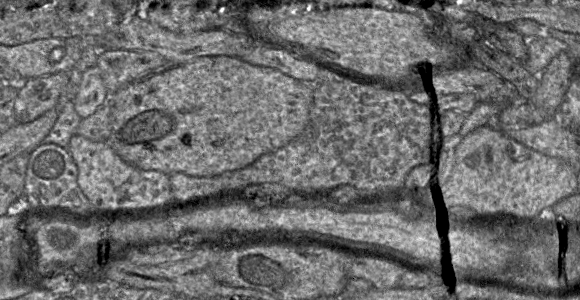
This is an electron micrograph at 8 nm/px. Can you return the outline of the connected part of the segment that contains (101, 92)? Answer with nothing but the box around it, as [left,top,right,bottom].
[74,65,110,119]

